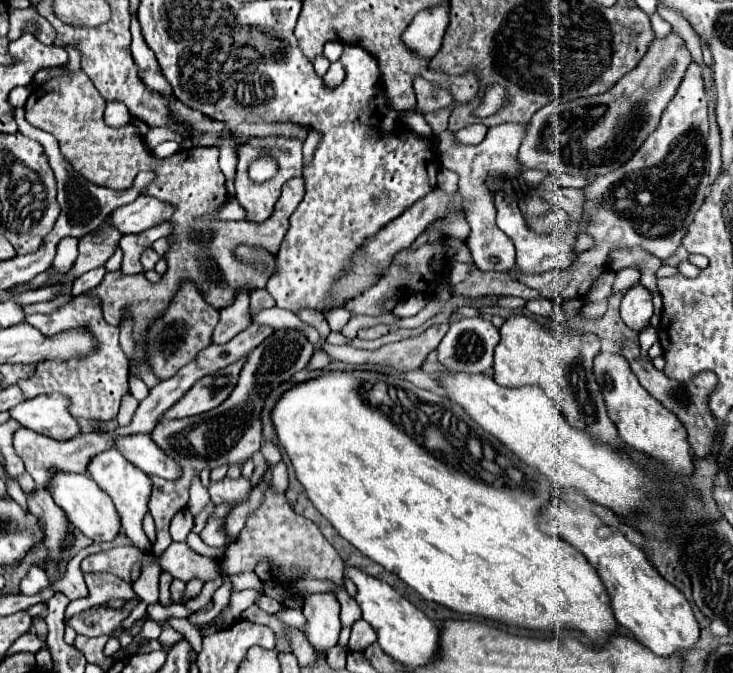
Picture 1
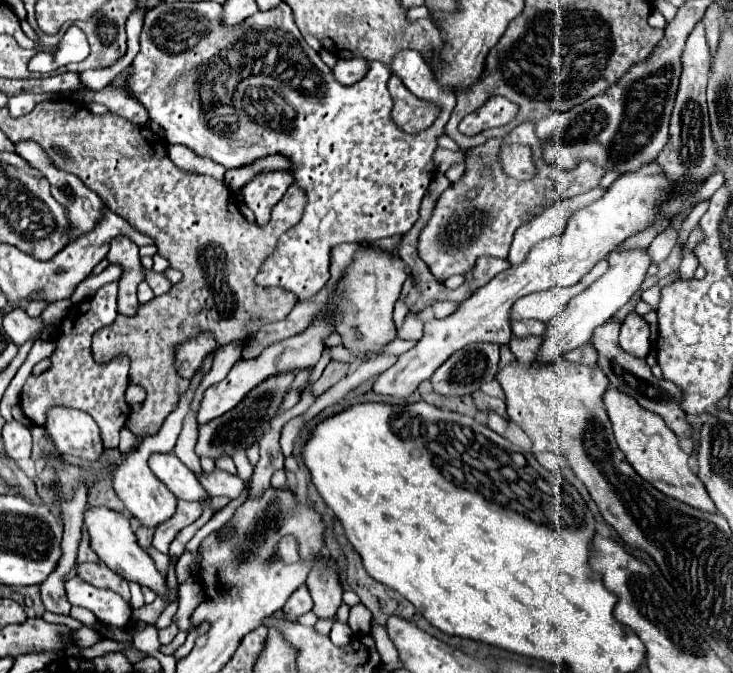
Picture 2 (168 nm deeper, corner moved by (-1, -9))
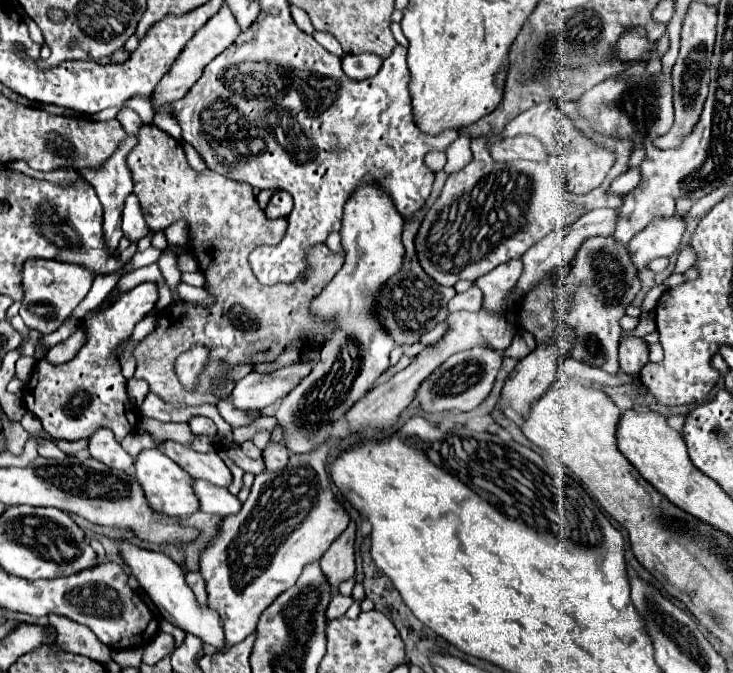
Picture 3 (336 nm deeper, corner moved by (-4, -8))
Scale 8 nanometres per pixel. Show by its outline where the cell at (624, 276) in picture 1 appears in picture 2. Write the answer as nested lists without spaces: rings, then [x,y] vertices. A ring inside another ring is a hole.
[[[664,231],[664,233],[660,233],[652,243],[650,243],[650,247],[648,247],[648,255],[650,255],[650,259],[652,259],[652,263],[662,263],[668,255],[670,255],[670,251],[672,251],[672,247],[676,245],[676,233],[674,231]]]

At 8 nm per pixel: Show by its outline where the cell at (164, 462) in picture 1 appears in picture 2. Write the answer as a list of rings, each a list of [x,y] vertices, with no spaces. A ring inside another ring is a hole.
[[[152,453],[148,459],[148,467],[178,499],[208,499],[204,487],[198,483],[194,473],[174,453]]]

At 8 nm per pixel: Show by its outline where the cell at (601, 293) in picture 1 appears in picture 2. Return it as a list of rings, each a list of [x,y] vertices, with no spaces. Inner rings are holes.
[[[624,251],[624,253],[610,253],[608,255],[608,271],[594,281],[588,289],[584,289],[580,295],[576,295],[570,303],[568,309],[564,309],[564,313],[560,313],[558,317],[554,317],[552,321],[548,321],[548,331],[544,333],[544,343],[540,349],[540,363],[552,363],[552,361],[560,361],[564,357],[566,351],[576,349],[580,345],[584,345],[586,341],[590,341],[592,333],[596,327],[604,325],[606,321],[612,319],[612,315],[630,301],[630,297],[638,291],[640,283],[646,277],[646,271],[650,267],[650,257],[646,251]]]

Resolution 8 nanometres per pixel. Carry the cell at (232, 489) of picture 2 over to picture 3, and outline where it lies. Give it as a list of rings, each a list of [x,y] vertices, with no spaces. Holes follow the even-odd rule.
[[[165,440],[163,442],[163,452],[177,462],[181,468],[191,472],[193,478],[207,480],[217,486],[227,486],[231,484],[231,470],[227,464],[219,458],[217,452],[195,452],[185,444],[179,444],[175,440]]]

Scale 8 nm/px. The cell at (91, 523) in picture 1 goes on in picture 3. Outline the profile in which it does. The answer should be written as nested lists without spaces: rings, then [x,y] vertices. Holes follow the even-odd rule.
[[[119,542],[117,546],[121,548],[125,564],[131,568],[133,576],[139,580],[141,588],[151,596],[151,600],[155,602],[155,606],[159,608],[161,616],[167,622],[171,622],[173,626],[181,628],[187,634],[193,634],[193,636],[201,638],[201,642],[205,642],[205,644],[209,644],[217,650],[227,650],[225,632],[223,632],[223,624],[221,624],[219,614],[215,610],[211,610],[209,606],[201,606],[197,602],[193,590],[185,582],[185,572],[177,562],[173,562],[169,556],[165,556],[161,552],[141,550],[141,548],[137,548],[129,542]]]

